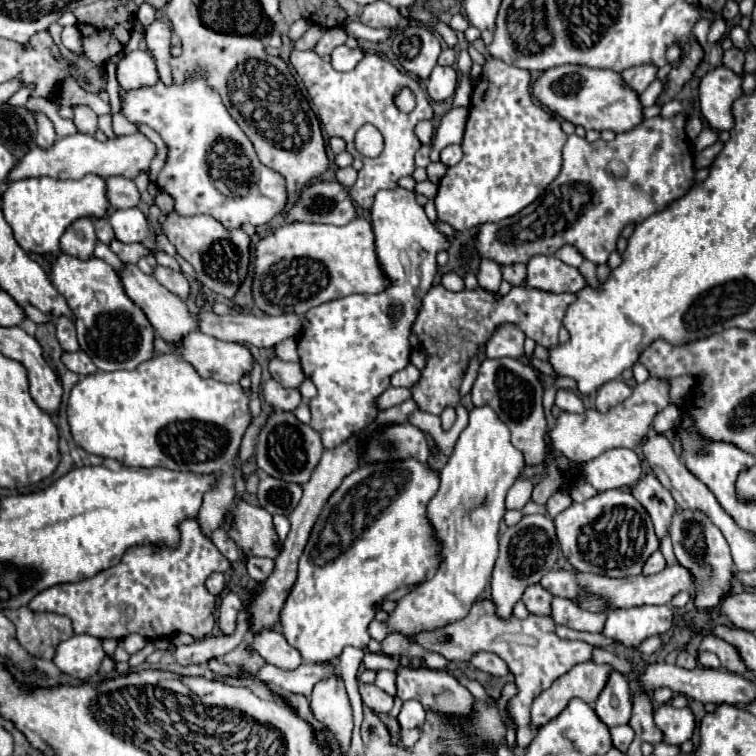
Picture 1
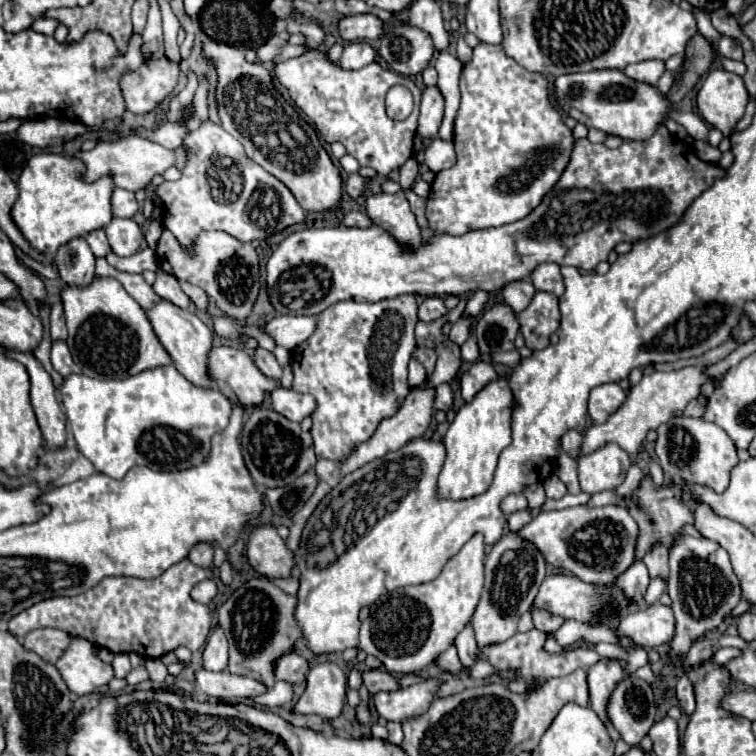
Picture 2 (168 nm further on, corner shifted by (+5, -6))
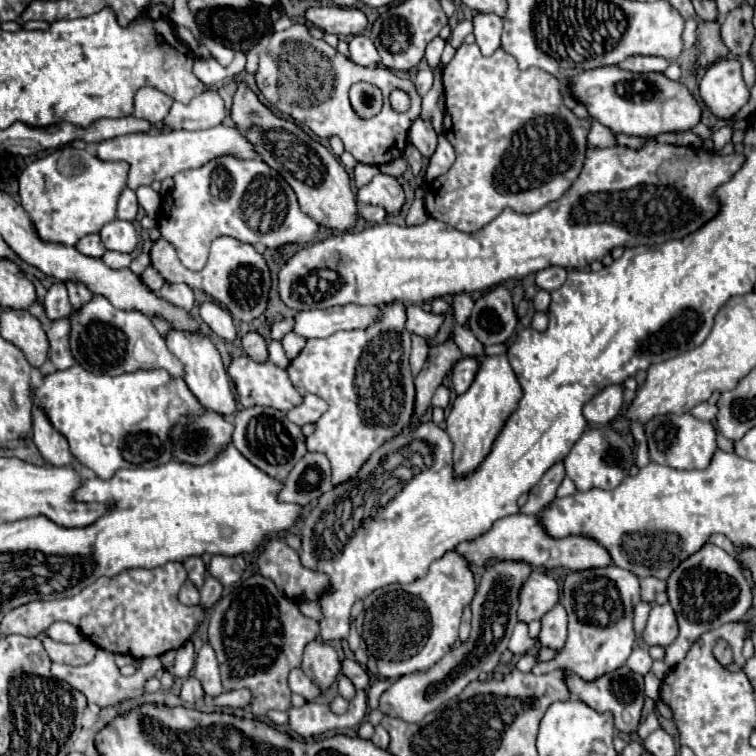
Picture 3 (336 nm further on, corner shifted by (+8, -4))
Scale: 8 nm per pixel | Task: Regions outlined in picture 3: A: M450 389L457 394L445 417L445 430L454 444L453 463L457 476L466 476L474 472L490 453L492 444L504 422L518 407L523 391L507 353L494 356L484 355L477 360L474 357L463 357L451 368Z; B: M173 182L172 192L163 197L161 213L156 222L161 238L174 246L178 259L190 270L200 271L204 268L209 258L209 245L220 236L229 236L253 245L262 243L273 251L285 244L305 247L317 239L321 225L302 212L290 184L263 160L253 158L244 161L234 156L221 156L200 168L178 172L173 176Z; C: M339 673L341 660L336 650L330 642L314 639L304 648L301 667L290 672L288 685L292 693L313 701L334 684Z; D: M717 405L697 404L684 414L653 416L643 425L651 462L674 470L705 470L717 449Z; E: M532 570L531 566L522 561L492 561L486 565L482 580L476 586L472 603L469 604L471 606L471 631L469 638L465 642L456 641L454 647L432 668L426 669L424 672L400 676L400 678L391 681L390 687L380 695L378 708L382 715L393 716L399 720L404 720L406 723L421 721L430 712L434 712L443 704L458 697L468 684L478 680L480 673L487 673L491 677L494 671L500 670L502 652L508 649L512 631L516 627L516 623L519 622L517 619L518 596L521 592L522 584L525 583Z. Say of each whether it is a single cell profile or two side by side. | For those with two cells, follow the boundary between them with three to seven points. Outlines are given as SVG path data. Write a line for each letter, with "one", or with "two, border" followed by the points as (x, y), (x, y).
A: two, border (479, 360), (470, 385), (457, 395)
B: one
C: two, border (301, 667), (311, 679), (323, 690)
D: two, border (689, 412), (700, 419), (709, 421), (715, 427)
E: one

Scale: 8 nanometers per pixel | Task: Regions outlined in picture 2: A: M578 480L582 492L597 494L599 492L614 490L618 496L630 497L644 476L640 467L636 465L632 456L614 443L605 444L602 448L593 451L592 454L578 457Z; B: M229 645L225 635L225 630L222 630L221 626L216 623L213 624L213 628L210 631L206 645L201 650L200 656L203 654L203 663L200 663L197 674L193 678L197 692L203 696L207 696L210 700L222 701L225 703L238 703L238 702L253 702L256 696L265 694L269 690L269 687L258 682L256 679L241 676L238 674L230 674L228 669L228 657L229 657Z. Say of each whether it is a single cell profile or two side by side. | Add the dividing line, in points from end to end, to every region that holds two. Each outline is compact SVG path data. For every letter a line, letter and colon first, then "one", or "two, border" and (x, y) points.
A: two, border (634, 462), (626, 470), (625, 476), (616, 490)
B: two, border (200, 667), (213, 671), (226, 669)

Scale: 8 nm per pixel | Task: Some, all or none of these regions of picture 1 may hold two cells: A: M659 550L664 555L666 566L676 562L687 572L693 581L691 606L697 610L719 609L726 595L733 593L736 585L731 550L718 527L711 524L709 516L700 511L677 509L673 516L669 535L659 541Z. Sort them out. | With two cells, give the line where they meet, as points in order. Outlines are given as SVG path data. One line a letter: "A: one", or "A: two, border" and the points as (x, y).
A: two, border (669, 534), (672, 548), (676, 561)

